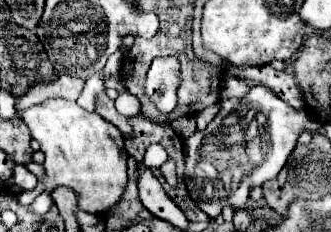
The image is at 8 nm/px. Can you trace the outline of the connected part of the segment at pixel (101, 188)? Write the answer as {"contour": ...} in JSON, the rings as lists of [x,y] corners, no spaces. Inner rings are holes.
{"contour":[[[49,98],[31,106],[21,114],[21,120],[45,154],[45,174],[33,190],[19,196],[21,206],[29,206],[41,192],[51,192],[57,186],[73,188],[79,208],[91,214],[105,214],[119,202],[127,184],[127,152],[123,148],[123,134],[113,124],[65,98]]]}

